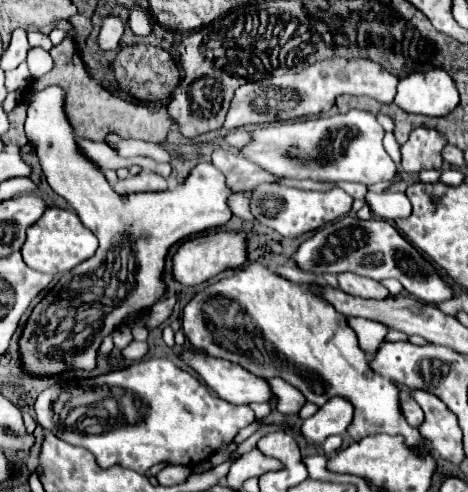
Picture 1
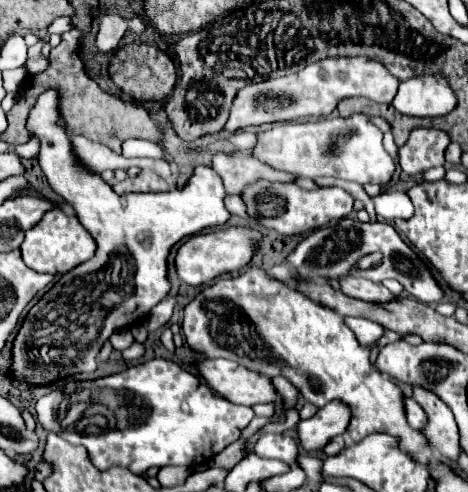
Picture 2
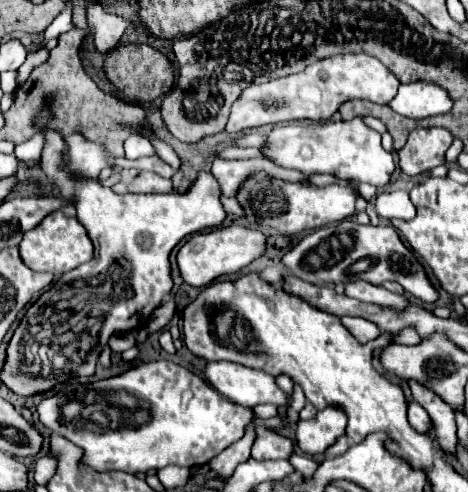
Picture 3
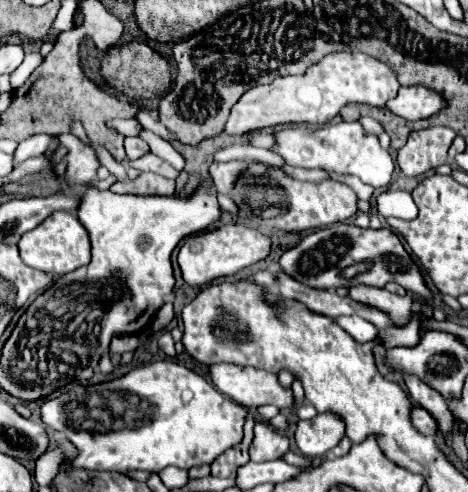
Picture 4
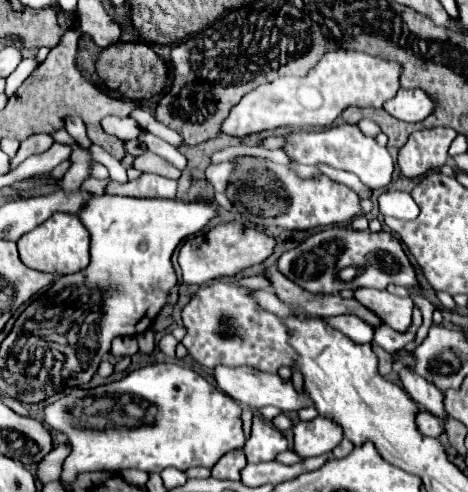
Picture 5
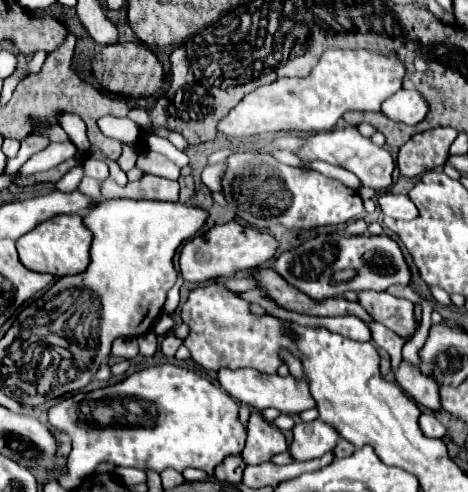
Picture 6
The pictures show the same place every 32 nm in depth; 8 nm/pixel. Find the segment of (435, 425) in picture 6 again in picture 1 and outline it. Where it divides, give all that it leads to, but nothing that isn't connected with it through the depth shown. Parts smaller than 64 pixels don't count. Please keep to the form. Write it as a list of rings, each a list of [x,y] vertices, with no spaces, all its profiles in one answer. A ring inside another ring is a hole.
[[[400,390],[400,410],[402,410],[402,416],[406,418],[406,422],[414,428],[418,428],[424,420],[424,412],[422,408],[416,404],[416,400],[406,392],[406,390]]]

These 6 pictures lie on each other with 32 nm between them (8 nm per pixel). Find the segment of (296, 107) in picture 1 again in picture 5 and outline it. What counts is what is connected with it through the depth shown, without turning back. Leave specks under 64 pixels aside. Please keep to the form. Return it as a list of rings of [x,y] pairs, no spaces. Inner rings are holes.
[[[334,50],[322,56],[322,60],[304,78],[276,78],[270,84],[262,84],[244,94],[232,108],[230,116],[222,124],[222,132],[230,136],[248,136],[278,126],[306,128],[330,126],[344,108],[382,108],[386,100],[396,96],[400,88],[400,66],[378,56],[354,50]]]

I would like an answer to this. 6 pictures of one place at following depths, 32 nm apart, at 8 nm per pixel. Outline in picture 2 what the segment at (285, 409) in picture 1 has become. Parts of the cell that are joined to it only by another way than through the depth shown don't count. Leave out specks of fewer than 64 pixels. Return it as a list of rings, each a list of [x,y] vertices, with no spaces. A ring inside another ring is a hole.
[[[276,376],[272,378],[272,386],[276,388],[276,392],[282,396],[282,410],[290,410],[296,406],[296,400],[298,400],[298,390],[282,376]]]

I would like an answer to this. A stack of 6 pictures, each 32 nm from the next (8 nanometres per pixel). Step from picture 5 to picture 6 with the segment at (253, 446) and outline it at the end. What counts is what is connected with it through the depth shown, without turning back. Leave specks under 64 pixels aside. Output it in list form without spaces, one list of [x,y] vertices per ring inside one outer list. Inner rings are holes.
[[[252,412],[248,422],[248,440],[242,452],[246,464],[268,462],[272,456],[286,452],[288,444],[284,434],[268,420],[262,418],[260,412]]]

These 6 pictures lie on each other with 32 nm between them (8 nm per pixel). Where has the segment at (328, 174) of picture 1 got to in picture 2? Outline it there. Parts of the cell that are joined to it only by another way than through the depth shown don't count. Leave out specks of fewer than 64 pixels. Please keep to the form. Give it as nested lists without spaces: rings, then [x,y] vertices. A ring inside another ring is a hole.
[[[354,112],[348,118],[328,116],[312,122],[274,124],[266,132],[258,132],[258,142],[252,146],[252,158],[262,164],[294,174],[296,178],[340,178],[360,184],[388,184],[396,170],[394,160],[382,146],[382,130],[372,124],[368,114]]]

